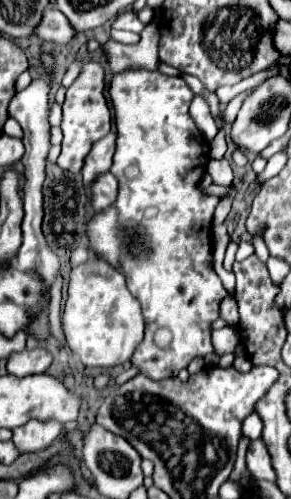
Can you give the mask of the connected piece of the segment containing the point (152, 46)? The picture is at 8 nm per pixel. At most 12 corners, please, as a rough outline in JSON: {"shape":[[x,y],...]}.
{"shape":[[144,26],[136,44],[102,44],[114,74],[126,68],[158,68],[160,32]]}

